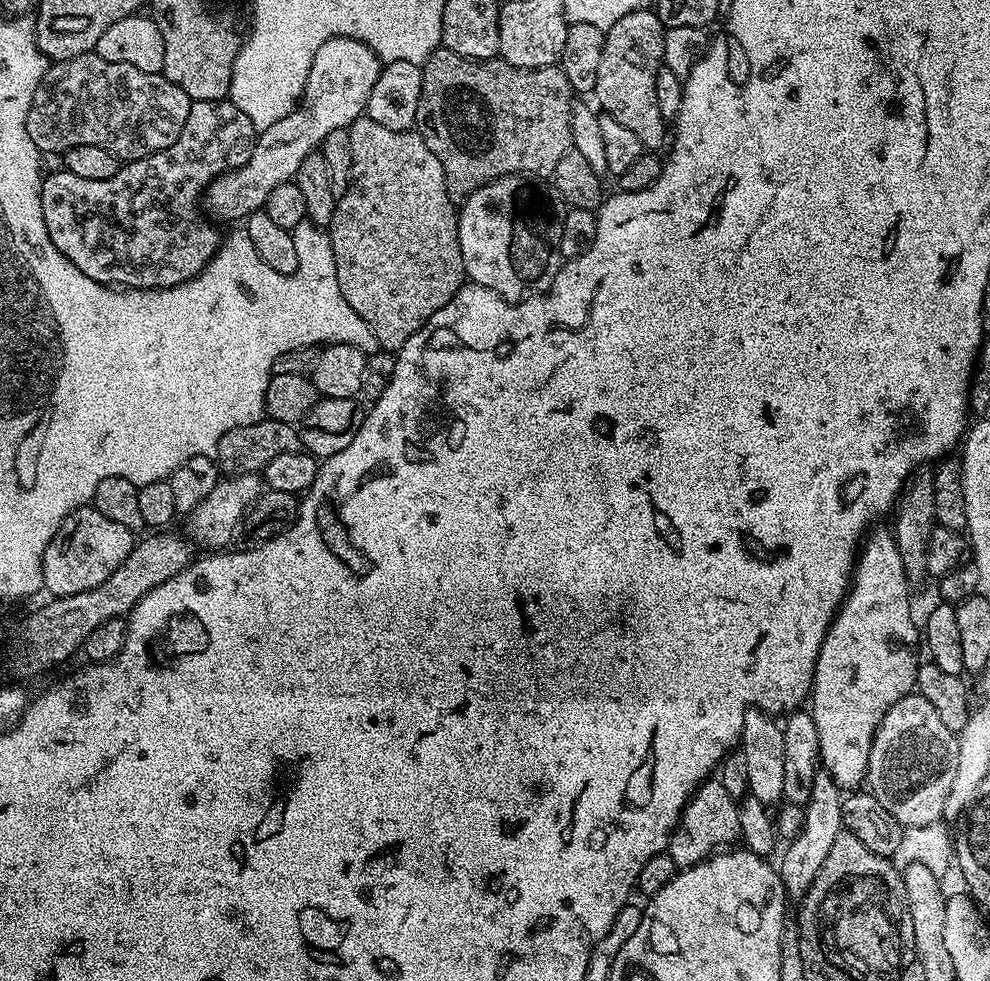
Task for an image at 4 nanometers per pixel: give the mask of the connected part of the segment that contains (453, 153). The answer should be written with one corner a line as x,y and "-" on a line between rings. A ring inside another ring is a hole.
443,46
437,48
422,65
422,98
418,98
414,128
426,146
430,146
430,154
442,162
446,190
456,202
463,201
471,192
499,176
523,174
525,177
551,177
554,166
558,166
558,158
572,148
570,118
574,93
564,71
558,66
544,68
544,76
540,74
538,78
538,74
532,76
534,68
530,68
530,76
518,76
516,84
510,78
508,90
508,72
504,74
498,70
498,66
492,68
492,59
462,58
462,54
454,54

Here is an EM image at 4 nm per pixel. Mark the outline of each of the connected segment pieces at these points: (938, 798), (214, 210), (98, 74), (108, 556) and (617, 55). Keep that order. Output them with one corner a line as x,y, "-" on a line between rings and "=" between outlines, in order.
919,694
903,696
882,718
870,750
866,777
874,798
905,828
930,826
943,817
946,797
958,770
958,736
946,730
934,706
=
336,36
318,46
306,78
304,95
296,109
257,135
250,158
242,167
223,172
208,183
202,197
203,207
208,207
209,214
216,220
237,222
251,212
261,211
266,198
270,198
270,190
295,177
298,166
302,166
302,158
317,151
331,132
348,129
359,116
365,115
370,90
374,82
378,82
381,67
380,57
348,36
=
95,54
76,56
73,60
53,63
42,78
38,90
34,90
34,102
30,102
30,114
26,114
26,134
30,134
30,142
34,142
34,146
38,146
41,153
44,154
48,154
48,152
63,154
74,146
102,146
102,150
110,150
110,154
114,154
117,160
127,162
146,158
158,150
166,150
166,146
170,146
178,138
178,134
182,134
182,126
186,126
186,114
190,114
191,105
192,99
161,73
138,70
134,66
126,66
122,62
106,62
106,58
=
85,506
74,510
58,526
54,538
44,551
42,558
42,574
44,588
53,597
82,594
84,590
94,590
102,586
124,564
134,547
134,533
126,530
126,526
106,518
95,506
=
641,6
626,14
626,18
618,18
614,26
610,26
604,33
604,45
602,46
602,62
598,66
598,82
594,99
601,104
603,115
614,118
614,122
629,128
642,142
645,149
660,150
665,147
664,126
666,120
662,111
658,108
657,91
655,90
655,79
658,77
658,70
664,62
662,54
662,42
664,41
664,24
656,17
655,11
646,10

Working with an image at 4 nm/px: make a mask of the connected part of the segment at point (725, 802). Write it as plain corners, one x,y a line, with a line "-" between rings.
709,778
696,788
696,793
688,799
688,805
682,810
680,821
668,840
667,852
674,858
677,869
692,868
701,864
709,856
715,856
721,850
741,839
738,814
738,801
722,787
718,778

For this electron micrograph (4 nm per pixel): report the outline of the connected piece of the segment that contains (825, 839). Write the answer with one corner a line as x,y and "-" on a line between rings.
817,771
814,778
814,790
810,790
808,803
803,805
804,829
793,840
787,841
788,849
778,863
780,881
784,884
785,893
796,902
803,901
810,890
818,870
822,870
822,862
830,855
830,846
834,846
834,838
843,829
842,822
842,790
833,782
827,772

